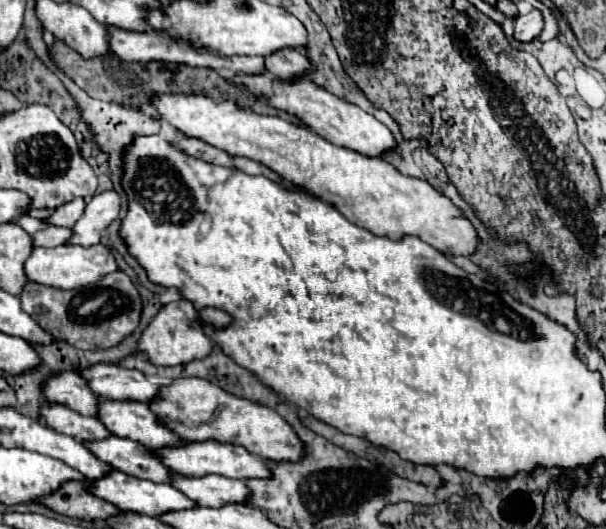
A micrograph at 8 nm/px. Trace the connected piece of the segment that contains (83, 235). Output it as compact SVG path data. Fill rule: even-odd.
M115 190L95 194L87 204L81 220L73 226L75 236L69 242L79 246L93 246L101 242L99 232L103 236L103 232L119 216L119 212L121 212L121 196Z

